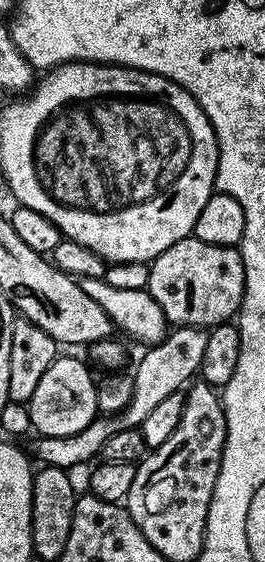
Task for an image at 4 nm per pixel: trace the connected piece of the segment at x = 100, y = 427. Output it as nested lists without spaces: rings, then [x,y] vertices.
[[[199,326],[173,328],[161,342],[144,351],[144,358],[132,373],[134,391],[125,409],[115,415],[97,415],[82,431],[69,437],[37,436],[35,460],[40,460],[45,466],[72,471],[75,465],[84,465],[91,457],[99,458],[110,435],[140,426],[146,415],[150,415],[166,396],[179,392],[199,372],[208,334],[205,328]]]

